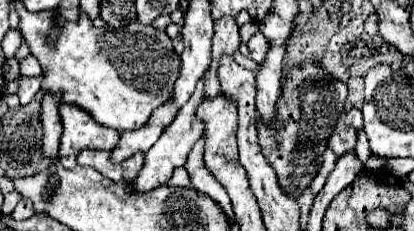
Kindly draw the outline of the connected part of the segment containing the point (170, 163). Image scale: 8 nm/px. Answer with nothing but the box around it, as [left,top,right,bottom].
[129,78,205,192]

